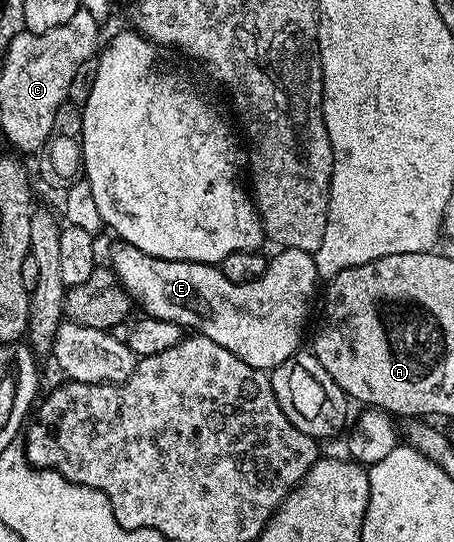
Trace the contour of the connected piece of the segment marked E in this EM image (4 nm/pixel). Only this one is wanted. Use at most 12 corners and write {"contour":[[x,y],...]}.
{"contour":[[117,243],[147,317],[271,371],[299,351],[320,277],[279,249],[258,280]]}

